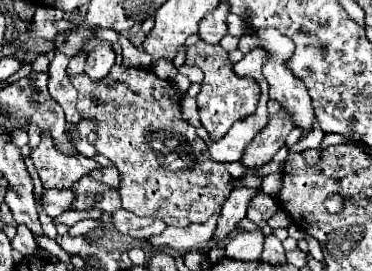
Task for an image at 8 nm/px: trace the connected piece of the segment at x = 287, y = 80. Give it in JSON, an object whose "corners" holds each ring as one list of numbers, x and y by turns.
{"corners":[[246,29,244,35,240,37,238,49,240,49,242,53,248,53,248,51,252,51,252,49,256,49,256,47,260,47,260,49,266,51,266,63,264,63,264,67,262,67,262,73,264,73,264,77,268,79,268,85,270,85,270,99,278,101,278,103,290,113,290,117,296,121,296,125,302,127,302,135,308,135,310,125,312,125,312,121,314,121,316,117,314,117,314,109,310,107,310,97,308,97,306,85,304,85,296,75,292,75,292,71,286,67,288,59,290,59,292,53,294,53,294,43,292,43,292,39,286,37,286,35,282,35,282,33,276,31,276,29]]}

